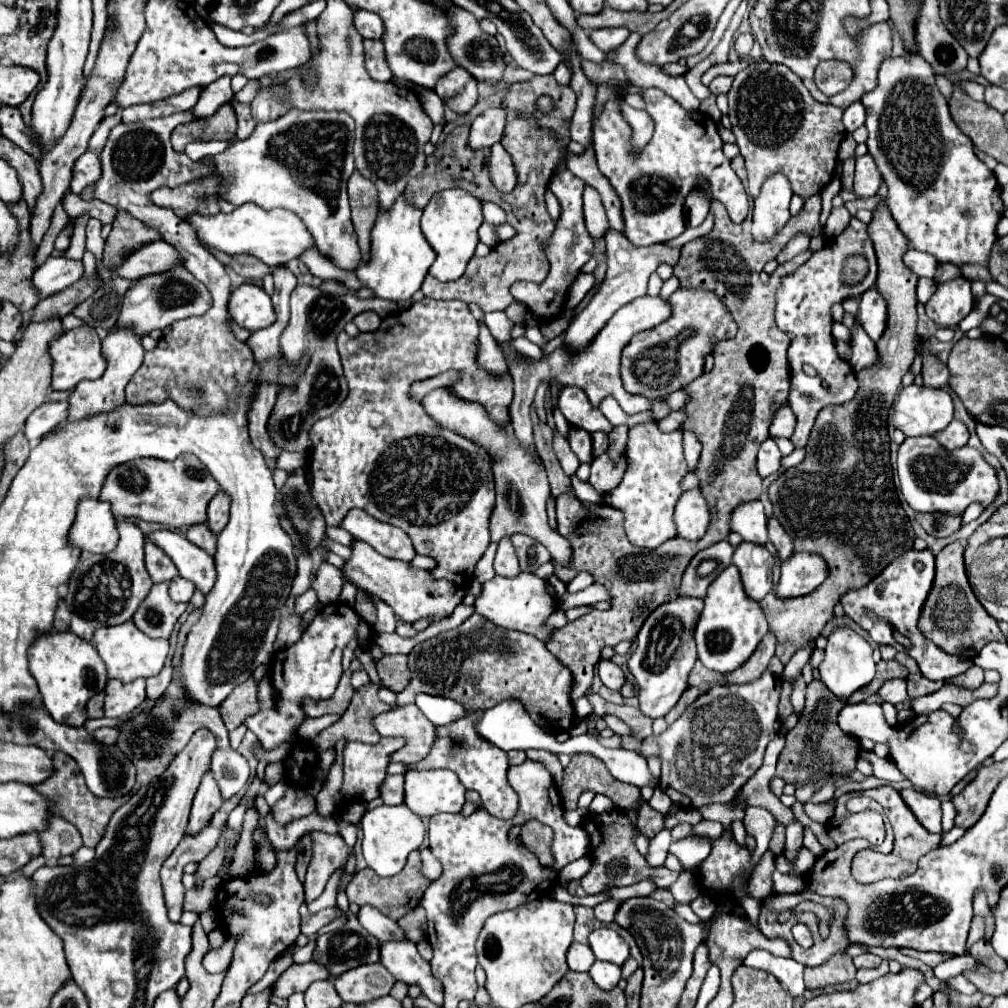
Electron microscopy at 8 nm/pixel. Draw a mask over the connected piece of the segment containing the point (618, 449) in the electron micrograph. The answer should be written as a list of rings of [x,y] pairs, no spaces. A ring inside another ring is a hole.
[[[617,426],[609,433],[609,457],[611,461],[619,461],[621,453],[625,451],[625,443],[628,440],[629,427]]]

